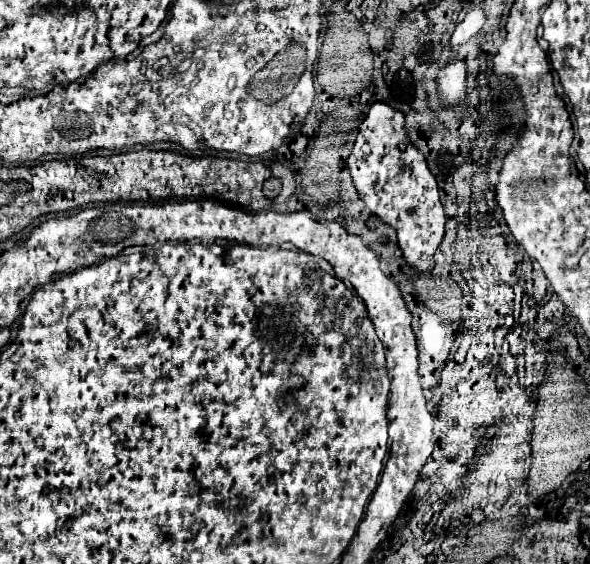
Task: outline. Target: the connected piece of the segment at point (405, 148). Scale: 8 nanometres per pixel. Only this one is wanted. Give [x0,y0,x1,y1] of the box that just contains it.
[347,103,445,271]

